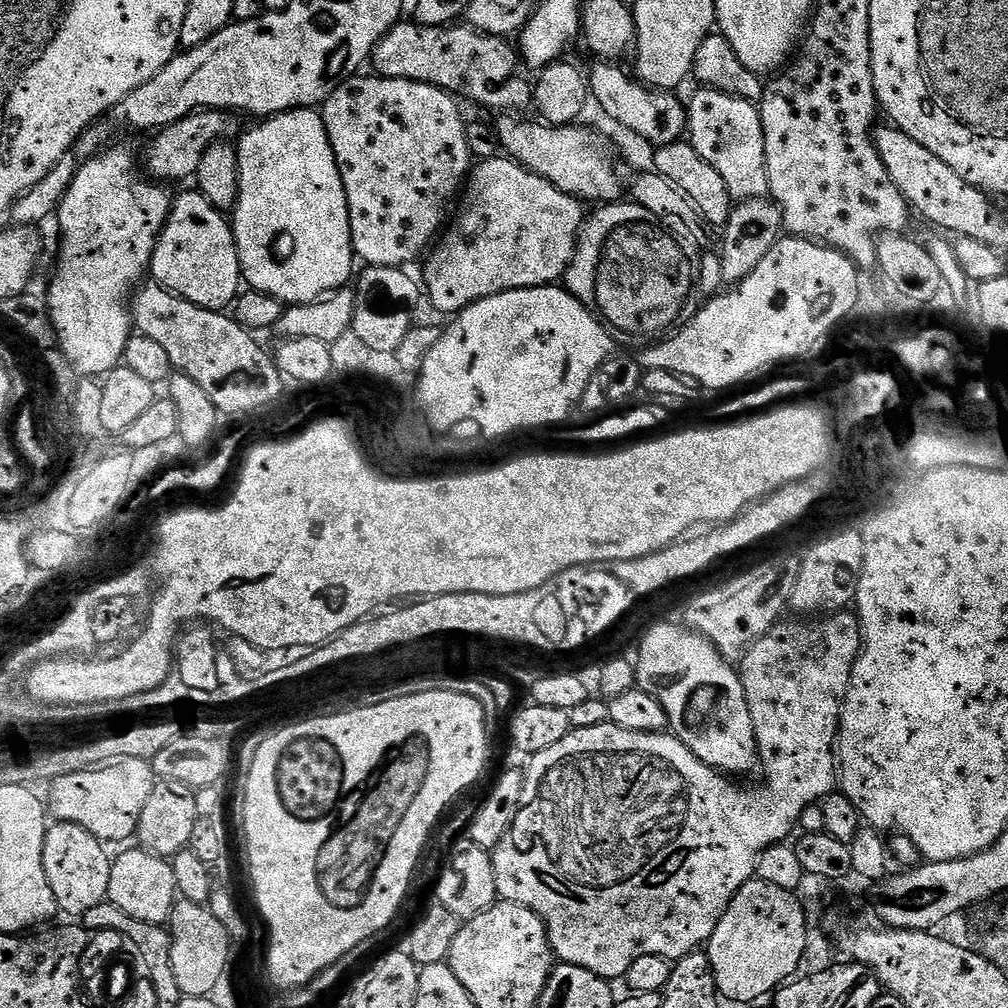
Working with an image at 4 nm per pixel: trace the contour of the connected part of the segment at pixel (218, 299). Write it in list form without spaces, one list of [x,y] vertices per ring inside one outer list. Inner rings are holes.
[[[198,190],[177,195],[172,202],[172,213],[158,238],[156,249],[152,255],[150,276],[161,288],[167,288],[186,302],[194,302],[194,306],[208,308],[212,312],[224,312],[235,301],[242,291],[240,275],[240,259],[234,242],[234,234],[229,217],[221,209],[206,202],[204,195]]]

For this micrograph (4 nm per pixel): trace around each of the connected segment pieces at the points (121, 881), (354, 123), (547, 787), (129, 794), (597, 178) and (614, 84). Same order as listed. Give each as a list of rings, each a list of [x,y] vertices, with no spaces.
[[[135,847],[113,859],[107,903],[118,906],[118,910],[126,910],[126,914],[138,918],[138,922],[167,925],[172,918],[172,909],[178,903],[174,870],[165,857]]]
[[[364,75],[353,76],[328,95],[322,105],[324,125],[342,174],[342,186],[346,186],[353,253],[368,266],[404,268],[423,257],[445,227],[444,211],[455,196],[457,199],[474,157],[466,146],[466,119],[452,93],[433,84]]]
[[[852,610],[824,614],[819,618],[792,619],[796,620],[790,621],[789,624],[777,622],[765,636],[754,641],[738,660],[739,676],[745,688],[750,717],[753,718],[759,767],[762,770],[764,768],[764,785],[761,788],[739,788],[735,779],[700,761],[676,735],[667,731],[635,732],[611,722],[602,726],[573,728],[566,734],[566,738],[562,738],[562,742],[550,746],[550,750],[542,750],[527,761],[520,809],[510,830],[492,852],[496,895],[500,900],[526,906],[544,919],[544,924],[548,927],[548,940],[552,943],[555,959],[559,963],[582,966],[606,981],[616,982],[626,974],[626,970],[630,970],[630,966],[634,966],[636,959],[646,954],[654,954],[675,962],[703,949],[714,934],[718,922],[722,922],[722,914],[726,914],[734,894],[738,894],[738,890],[747,880],[755,877],[756,863],[760,855],[770,846],[787,841],[792,828],[794,832],[799,825],[802,810],[806,810],[806,806],[811,804],[819,804],[837,787],[838,757],[835,746],[844,699],[848,693],[856,659],[860,657],[860,622]]]
[[[121,759],[93,772],[66,774],[52,780],[52,789],[46,795],[46,808],[53,821],[82,826],[99,840],[133,839],[142,809],[146,807],[146,798],[150,798],[157,782],[158,777],[149,761]]]
[[[504,114],[495,122],[494,128],[500,138],[501,149],[516,163],[520,164],[528,172],[538,174],[546,178],[546,182],[553,184],[558,190],[575,196],[581,202],[588,200],[600,200],[596,202],[616,202],[620,196],[620,176],[616,173],[617,153],[614,147],[602,133],[595,127],[580,128],[581,126],[553,126],[543,122],[531,124],[528,120],[515,120],[512,114]]]
[[[596,62],[592,73],[587,73],[586,79],[595,107],[606,110],[615,121],[628,126],[653,146],[677,143],[688,130],[688,109],[685,101],[680,101],[675,91],[650,88],[634,82],[633,77],[628,77],[620,66],[616,62]]]

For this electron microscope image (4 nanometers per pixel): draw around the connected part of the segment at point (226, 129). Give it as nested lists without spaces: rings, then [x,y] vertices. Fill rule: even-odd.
[[[201,110],[182,118],[177,124],[159,129],[148,144],[147,171],[160,182],[191,181],[198,170],[198,162],[202,162],[202,154],[206,154],[210,146],[235,141],[241,135],[240,120],[241,117],[231,110]]]

